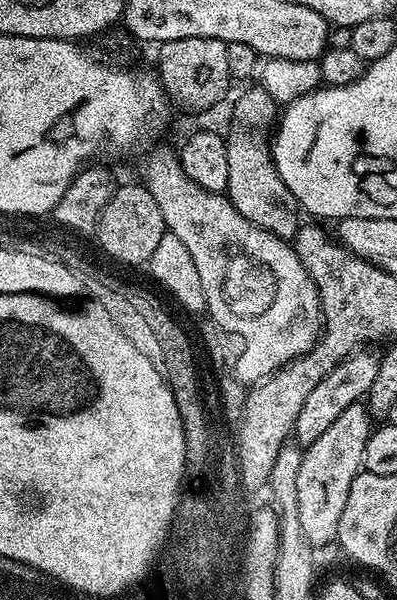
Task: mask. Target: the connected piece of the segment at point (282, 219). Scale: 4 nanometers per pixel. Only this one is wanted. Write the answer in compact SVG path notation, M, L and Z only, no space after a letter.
M252 85L239 95L235 103L235 119L239 124L226 136L228 151L228 185L225 194L232 205L253 225L273 233L278 239L294 240L295 232L301 226L299 202L289 193L289 185L281 181L271 157L270 146L263 144L263 130L277 119L277 105L265 93L265 89Z

